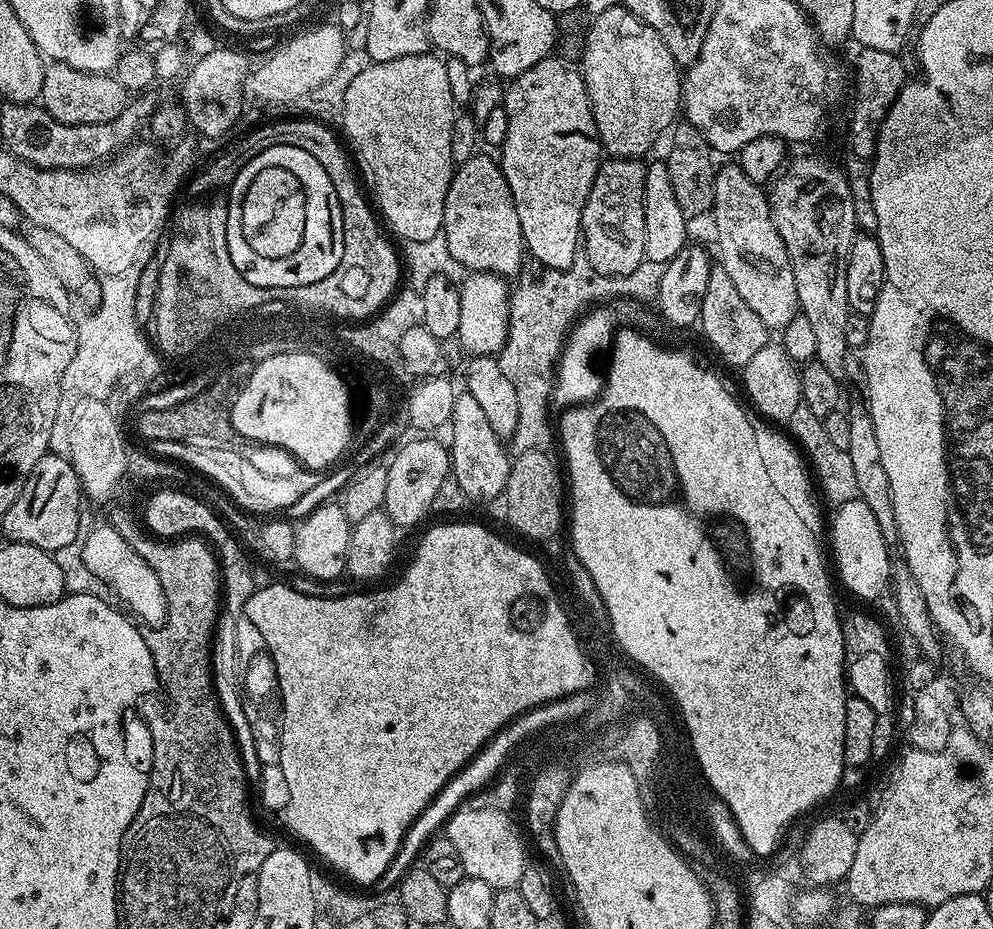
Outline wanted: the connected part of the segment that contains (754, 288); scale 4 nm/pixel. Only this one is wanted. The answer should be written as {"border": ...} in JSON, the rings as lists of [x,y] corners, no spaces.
{"border":[[[732,162],[715,173],[711,218],[716,223],[719,267],[730,274],[730,282],[734,282],[738,294],[742,294],[742,302],[758,314],[767,328],[783,330],[798,312],[798,294],[790,254],[786,254],[786,246],[772,221],[765,189],[751,181],[739,163]]]}

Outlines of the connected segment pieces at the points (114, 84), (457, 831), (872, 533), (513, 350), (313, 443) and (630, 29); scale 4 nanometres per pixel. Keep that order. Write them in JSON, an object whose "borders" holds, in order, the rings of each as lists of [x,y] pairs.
{"borders":[[[[49,63],[42,78],[42,94],[39,103],[58,122],[67,124],[105,124],[130,103],[130,92],[123,87],[115,75],[103,72],[83,72],[74,66]]],[[[463,806],[448,817],[446,835],[458,849],[465,876],[482,878],[482,882],[494,890],[516,888],[519,885],[522,874],[530,867],[530,860],[524,853],[525,837],[522,832],[520,837],[520,832],[511,819],[513,817],[507,812],[494,809],[468,810]]],[[[858,498],[839,505],[832,522],[832,548],[843,584],[858,598],[872,600],[887,591],[890,581],[889,545],[882,538],[882,532],[874,512]]],[[[577,258],[566,270],[525,263],[514,283],[516,289],[515,286],[511,289],[508,305],[508,336],[498,359],[506,378],[510,378],[514,390],[518,390],[518,440],[524,446],[540,446],[544,436],[536,431],[548,420],[556,366],[572,325],[593,306],[623,297],[625,281],[598,274],[587,259]]],[[[275,356],[275,358],[270,358],[268,364],[263,364],[260,367],[260,372],[254,373],[252,380],[246,384],[244,396],[238,398],[238,403],[236,403],[237,425],[246,433],[245,441],[257,444],[271,444],[274,448],[284,448],[290,455],[296,457],[300,463],[305,464],[308,468],[328,470],[339,461],[336,459],[343,454],[344,447],[347,446],[348,439],[352,436],[352,400],[348,397],[348,391],[350,391],[350,388],[345,383],[343,375],[336,376],[332,372],[326,371],[323,365],[316,362],[315,358],[311,356]]],[[[622,4],[593,17],[588,27],[586,46],[580,68],[588,101],[592,104],[592,117],[596,134],[603,151],[612,158],[644,158],[652,143],[673,127],[676,112],[682,108],[682,72],[676,59],[670,54],[661,36],[650,26],[630,14]]]]}

